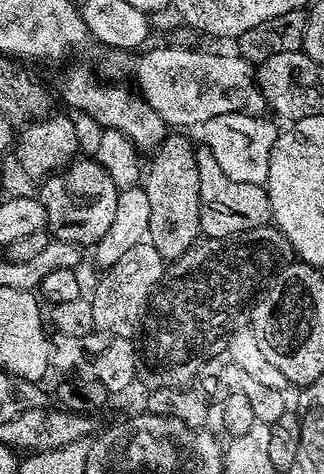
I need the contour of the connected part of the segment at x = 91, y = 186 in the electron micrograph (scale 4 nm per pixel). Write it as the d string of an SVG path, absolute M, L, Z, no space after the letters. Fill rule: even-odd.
M78 156L56 174L49 175L39 186L39 197L45 209L45 225L54 239L80 248L96 247L103 240L107 228L115 220L118 188L115 180L96 160Z

